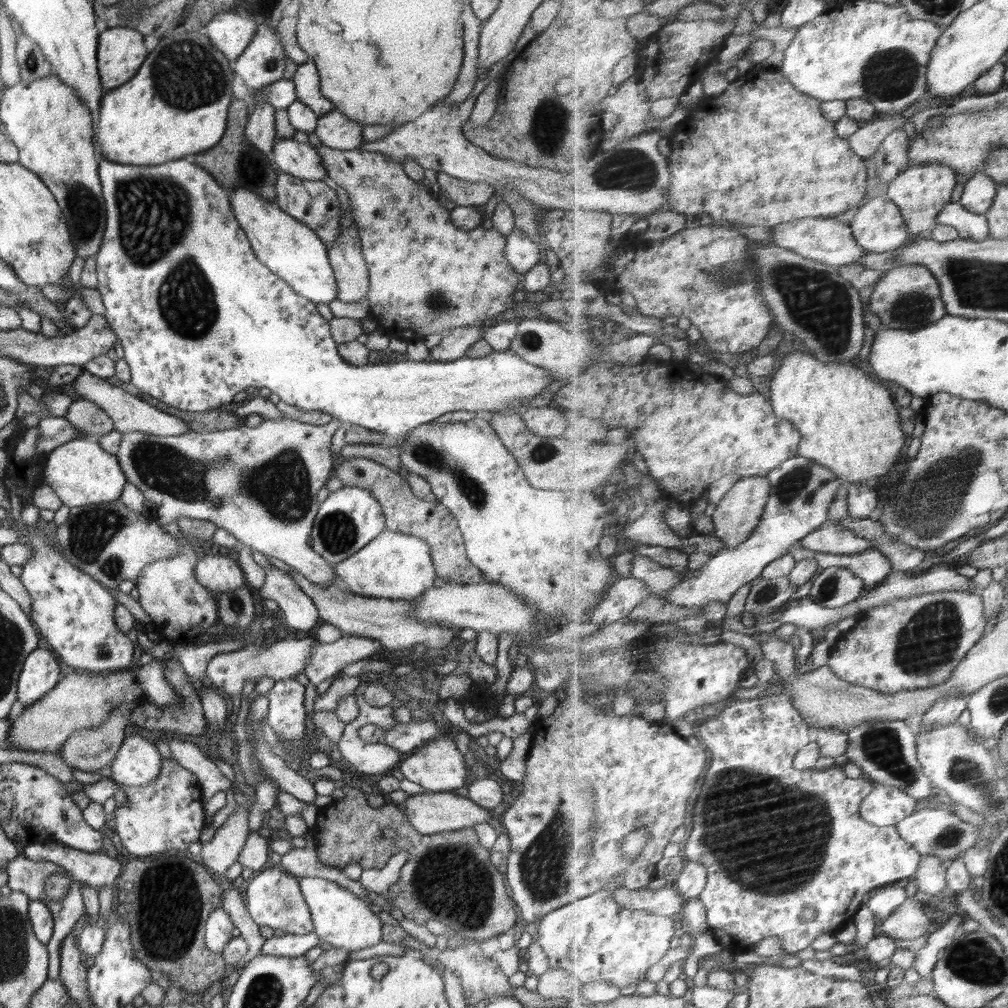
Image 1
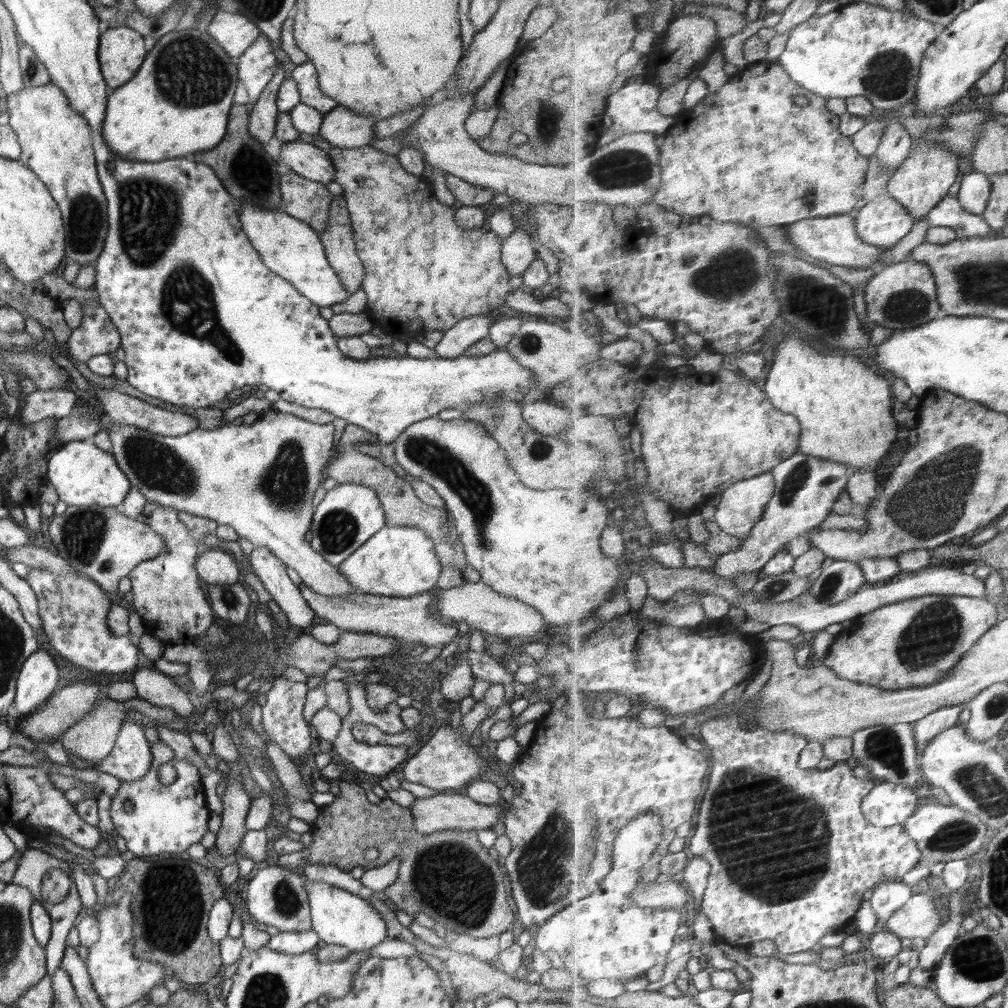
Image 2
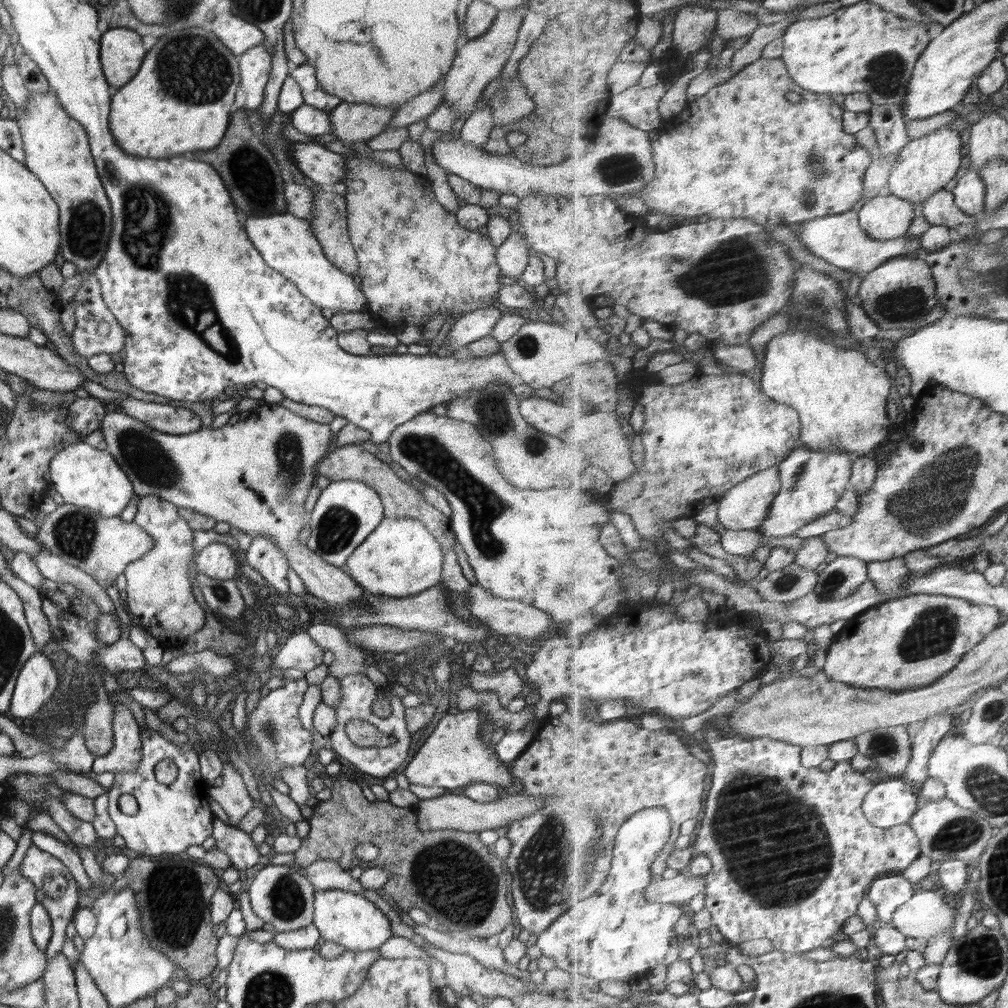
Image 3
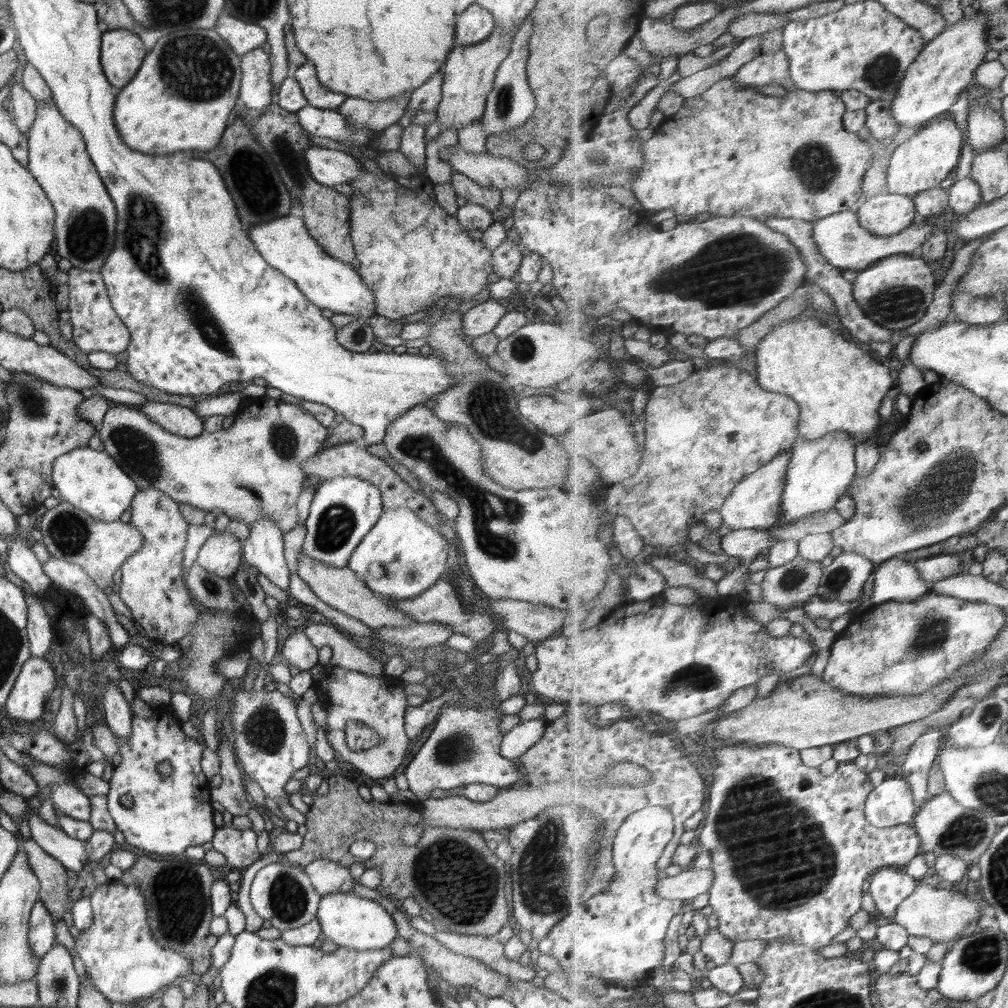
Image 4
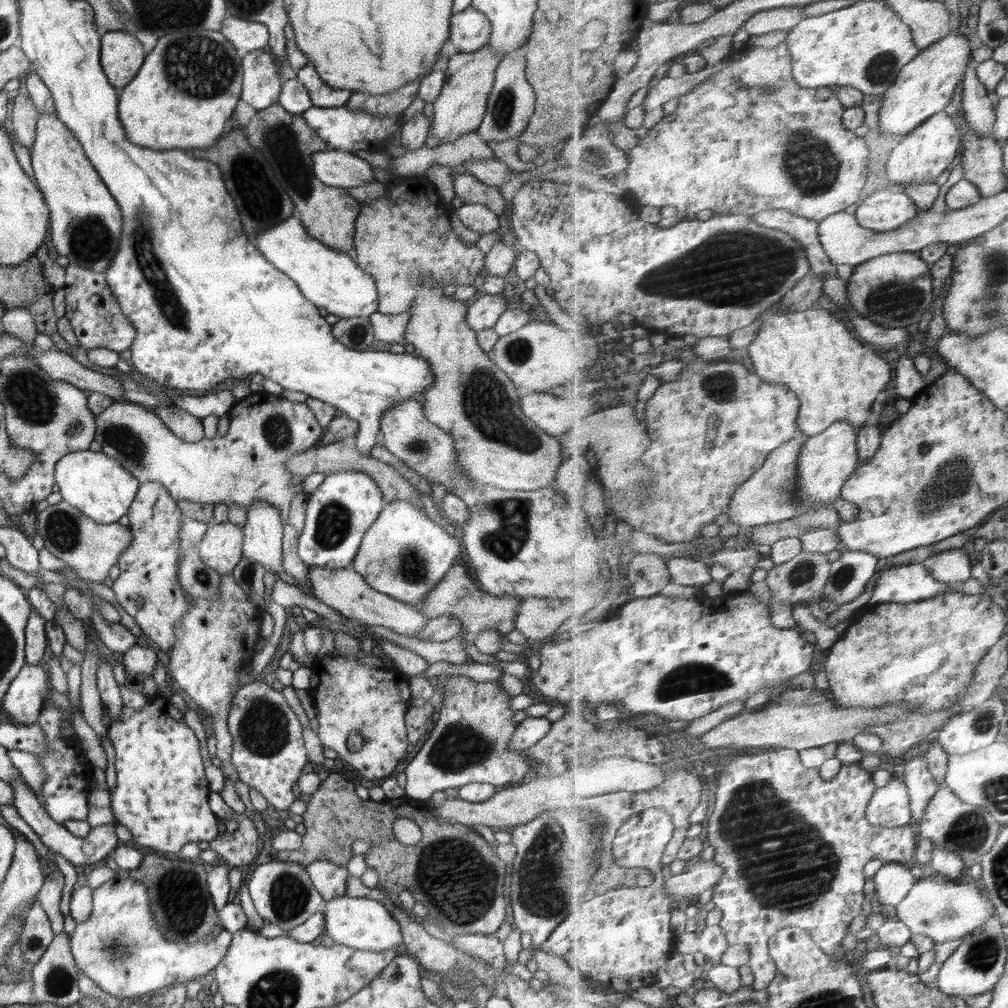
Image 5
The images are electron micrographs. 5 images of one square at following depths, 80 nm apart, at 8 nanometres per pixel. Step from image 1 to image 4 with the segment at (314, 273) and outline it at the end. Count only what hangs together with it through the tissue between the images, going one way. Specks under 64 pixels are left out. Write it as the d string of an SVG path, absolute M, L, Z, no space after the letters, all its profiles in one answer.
M289 214L272 222L256 224L246 231L264 261L293 280L300 292L318 308L328 308L335 314L352 314L365 320L375 315L375 296L371 288L364 284L352 264L338 261L324 252L324 249L308 234L302 218Z

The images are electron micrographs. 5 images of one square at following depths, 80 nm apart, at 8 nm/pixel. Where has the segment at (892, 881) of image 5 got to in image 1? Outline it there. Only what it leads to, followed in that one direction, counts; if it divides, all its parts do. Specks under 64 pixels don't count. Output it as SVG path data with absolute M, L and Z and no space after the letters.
M901 881L893 886L886 885L884 888L878 888L876 893L871 894L867 899L865 907L876 921L881 918L886 922L894 911L908 900L908 892Z

